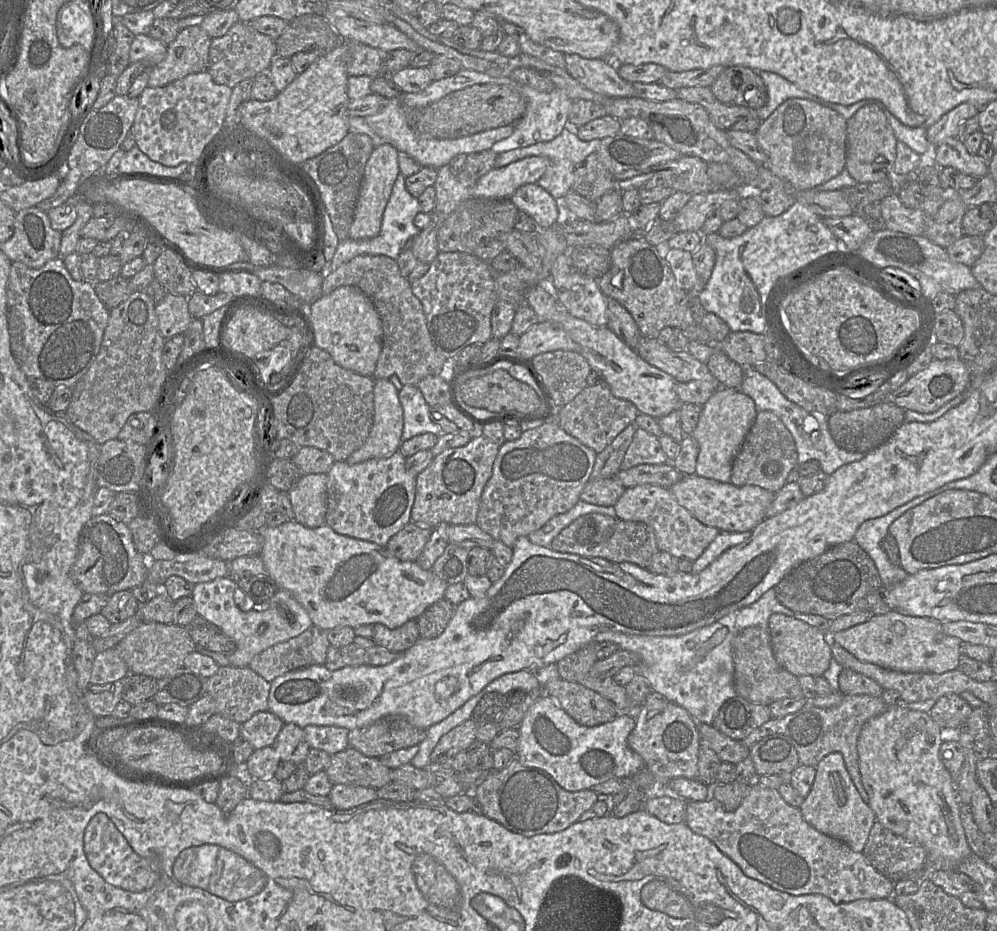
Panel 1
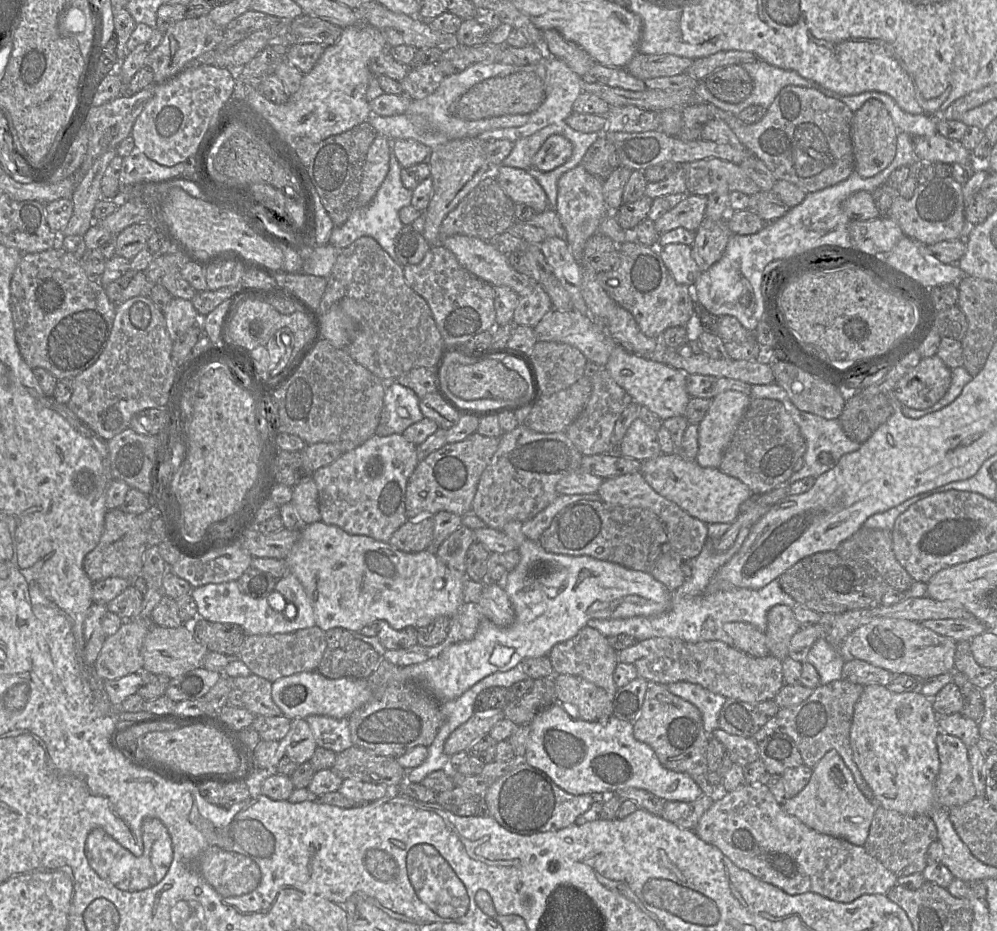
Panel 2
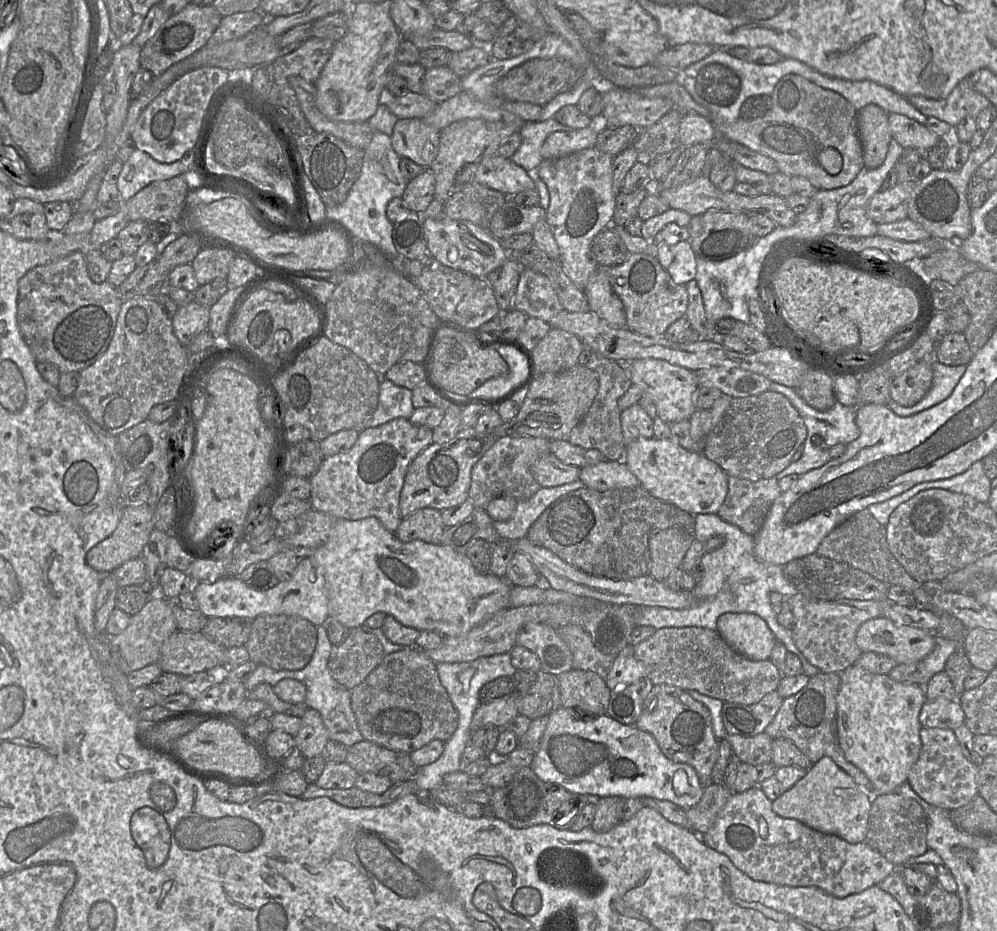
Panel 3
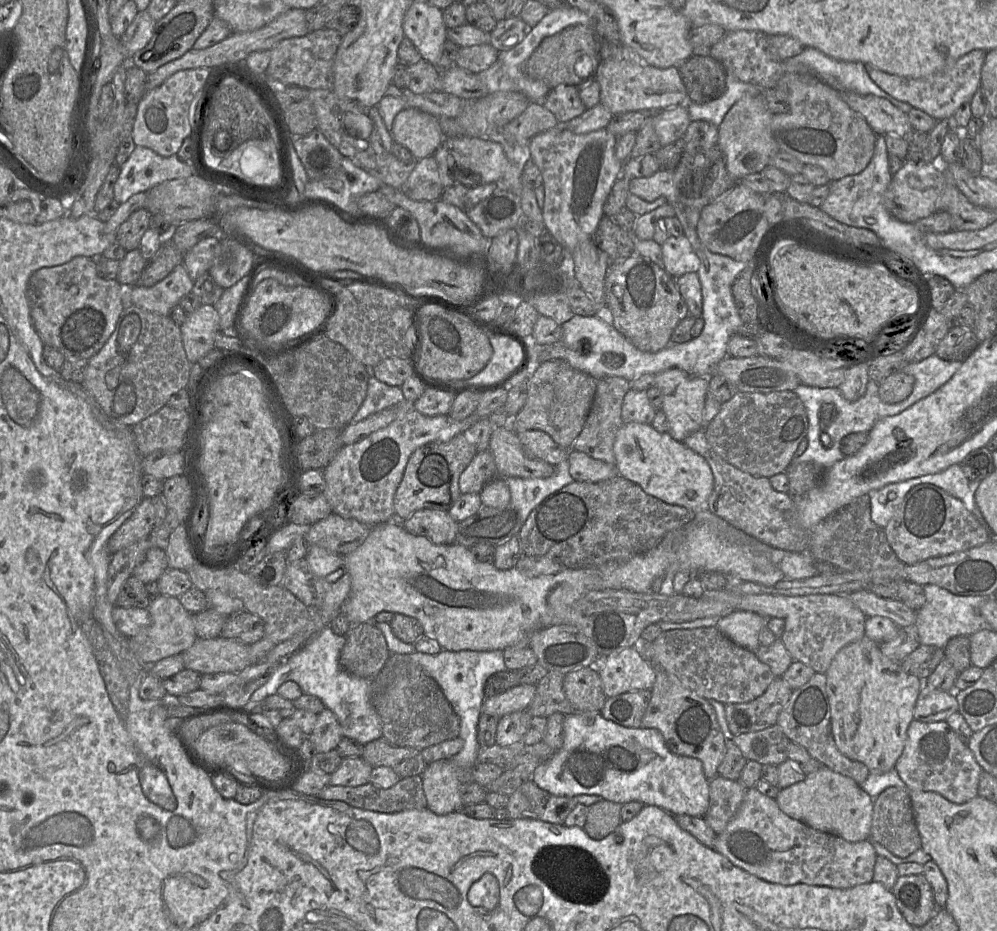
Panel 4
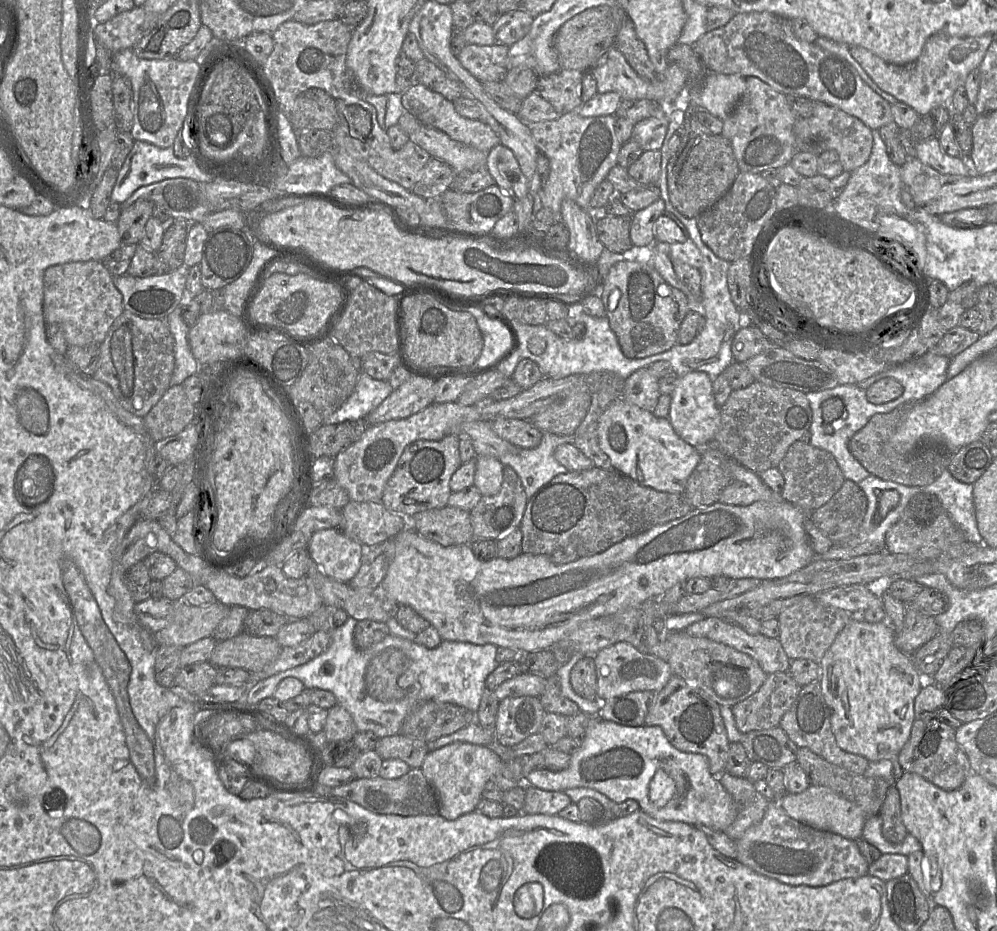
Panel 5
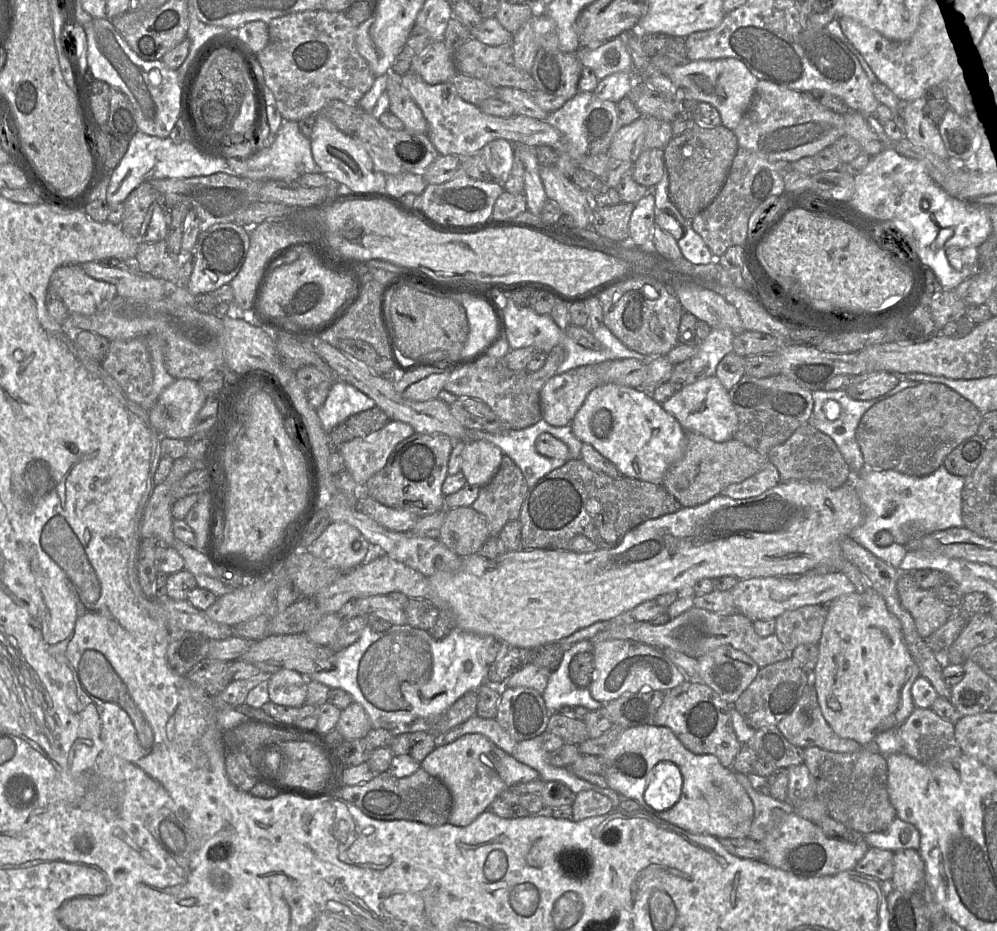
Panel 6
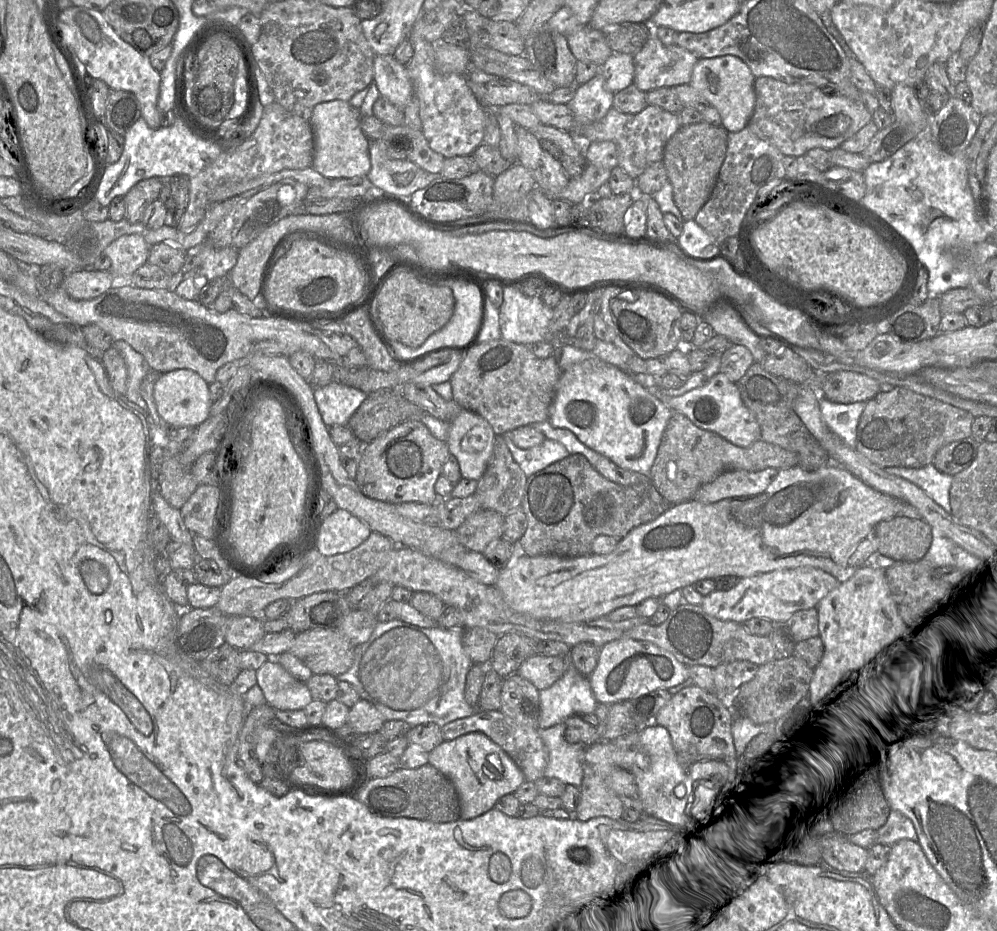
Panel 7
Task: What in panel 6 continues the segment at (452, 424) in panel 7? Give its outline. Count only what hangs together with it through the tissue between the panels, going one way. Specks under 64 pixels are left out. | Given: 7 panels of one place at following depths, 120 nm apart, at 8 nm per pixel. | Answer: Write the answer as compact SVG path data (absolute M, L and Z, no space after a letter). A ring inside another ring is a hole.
M485 440L466 441L462 451L461 471L468 484L483 487L496 475L503 453Z

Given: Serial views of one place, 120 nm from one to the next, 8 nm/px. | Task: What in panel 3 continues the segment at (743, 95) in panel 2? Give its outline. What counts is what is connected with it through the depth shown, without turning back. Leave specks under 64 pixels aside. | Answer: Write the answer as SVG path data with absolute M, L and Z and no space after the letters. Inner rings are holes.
M710 64L696 76L696 90L708 103L729 106L739 94L740 79L728 67Z

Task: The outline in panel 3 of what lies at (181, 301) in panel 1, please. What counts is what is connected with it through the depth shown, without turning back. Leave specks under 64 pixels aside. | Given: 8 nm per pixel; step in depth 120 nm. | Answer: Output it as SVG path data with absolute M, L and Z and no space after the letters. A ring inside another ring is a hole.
M195 301L179 307L172 318L173 331L183 346L188 346L201 332L208 329L210 308Z

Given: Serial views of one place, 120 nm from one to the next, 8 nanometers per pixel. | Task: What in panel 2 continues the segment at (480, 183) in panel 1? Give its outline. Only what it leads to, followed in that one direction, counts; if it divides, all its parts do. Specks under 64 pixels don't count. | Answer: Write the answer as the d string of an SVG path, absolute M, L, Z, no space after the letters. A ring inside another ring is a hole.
M551 135L533 158L534 171L549 172L566 163L573 152L572 143L561 135Z

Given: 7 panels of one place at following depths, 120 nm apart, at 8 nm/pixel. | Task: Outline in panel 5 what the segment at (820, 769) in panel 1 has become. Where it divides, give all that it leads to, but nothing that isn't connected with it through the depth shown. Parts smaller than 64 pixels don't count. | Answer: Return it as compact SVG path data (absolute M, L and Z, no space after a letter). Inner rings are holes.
M810 785L801 793L786 793L777 801L790 817L815 829L830 831L851 840L862 837L866 821L861 809L828 787Z

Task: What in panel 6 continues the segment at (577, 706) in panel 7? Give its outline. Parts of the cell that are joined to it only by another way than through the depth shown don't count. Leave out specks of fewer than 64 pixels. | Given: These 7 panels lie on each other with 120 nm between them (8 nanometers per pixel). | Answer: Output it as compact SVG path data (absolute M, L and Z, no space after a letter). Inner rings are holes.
M585 640L565 650L559 666L552 671L548 684L541 694L551 714L559 713L564 706L583 706L588 710L599 710L603 706L591 696L588 687L575 685L569 675L569 666L573 657L582 652L592 652L592 649L591 641Z

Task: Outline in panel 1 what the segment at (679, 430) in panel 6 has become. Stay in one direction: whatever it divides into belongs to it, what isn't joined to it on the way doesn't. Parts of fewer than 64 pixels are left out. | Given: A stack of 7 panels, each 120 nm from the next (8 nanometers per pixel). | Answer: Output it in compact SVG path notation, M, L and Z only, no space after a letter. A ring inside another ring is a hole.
M697 474L684 477L669 488L677 502L704 525L723 532L751 532L767 518L775 493L754 485L735 486Z

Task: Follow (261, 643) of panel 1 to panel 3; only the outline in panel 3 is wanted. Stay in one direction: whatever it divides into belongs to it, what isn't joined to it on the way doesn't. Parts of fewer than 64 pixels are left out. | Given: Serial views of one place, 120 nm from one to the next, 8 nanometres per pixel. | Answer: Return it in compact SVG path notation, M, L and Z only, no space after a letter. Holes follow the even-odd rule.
M311 557L300 558L291 579L279 581L276 586L266 591L250 588L239 577L224 577L213 583L195 582L194 593L199 602L199 610L207 617L254 619L263 613L286 614L305 618L315 626L322 625L330 617L325 580L313 564Z

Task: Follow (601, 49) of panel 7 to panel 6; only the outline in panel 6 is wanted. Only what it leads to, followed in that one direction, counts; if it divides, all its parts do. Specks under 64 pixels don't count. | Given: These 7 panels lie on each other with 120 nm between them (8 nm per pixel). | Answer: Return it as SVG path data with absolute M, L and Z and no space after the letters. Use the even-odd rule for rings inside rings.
M622 37L613 38L593 49L579 49L583 67L591 68L598 81L617 73L632 73L632 58Z

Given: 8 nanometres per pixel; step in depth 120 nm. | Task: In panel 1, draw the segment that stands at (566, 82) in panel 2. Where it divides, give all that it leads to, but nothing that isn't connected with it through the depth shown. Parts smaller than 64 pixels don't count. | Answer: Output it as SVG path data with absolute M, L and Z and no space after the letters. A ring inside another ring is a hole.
M517 83L517 87L511 85L510 87L518 91L526 99L526 112L516 125L514 132L508 138L500 140L493 145L493 152L499 155L510 150L551 141L561 134L568 124L568 114L573 103L573 100L563 90L555 87L550 92L542 92L519 83Z

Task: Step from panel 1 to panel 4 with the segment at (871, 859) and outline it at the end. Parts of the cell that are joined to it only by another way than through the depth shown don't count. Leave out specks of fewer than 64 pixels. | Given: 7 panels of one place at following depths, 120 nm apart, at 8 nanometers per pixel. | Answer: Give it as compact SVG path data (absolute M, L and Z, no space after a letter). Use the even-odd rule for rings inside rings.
M889 787L874 798L870 839L878 842L898 857L907 857L921 849L909 792L899 787Z

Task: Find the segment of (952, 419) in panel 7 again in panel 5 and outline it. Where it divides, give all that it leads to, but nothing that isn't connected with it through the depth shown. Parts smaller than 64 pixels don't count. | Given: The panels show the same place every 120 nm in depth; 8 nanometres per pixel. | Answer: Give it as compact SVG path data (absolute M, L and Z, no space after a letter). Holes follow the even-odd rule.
M903 405L888 413L875 414L862 429L852 436L848 447L869 474L908 486L926 486L947 468L950 455L954 451L934 443L922 443L911 453L896 452L891 446L891 436L903 421L904 415L913 406Z

